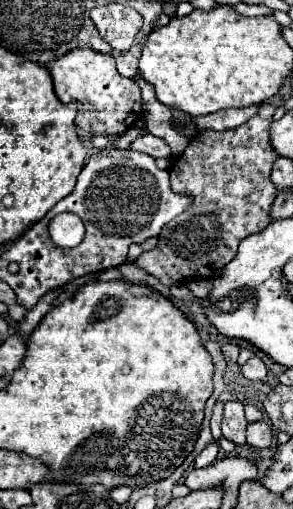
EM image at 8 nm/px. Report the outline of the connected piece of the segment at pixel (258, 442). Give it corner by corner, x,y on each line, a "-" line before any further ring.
259,420
259,422
251,422
245,430
245,436
247,436
247,442
253,446
253,448
267,448
267,446
273,446
273,432
269,428
267,422

